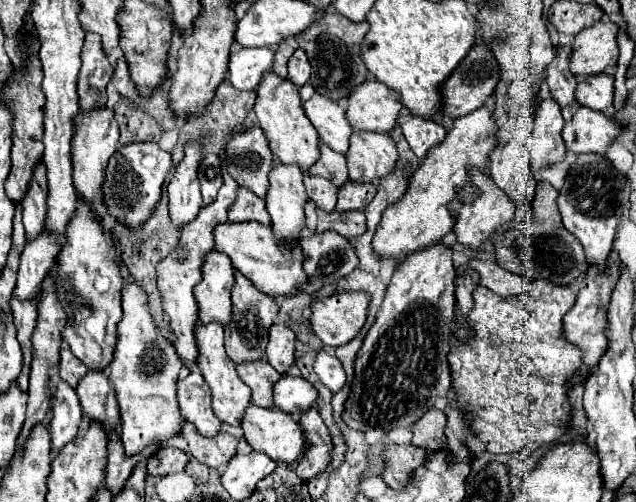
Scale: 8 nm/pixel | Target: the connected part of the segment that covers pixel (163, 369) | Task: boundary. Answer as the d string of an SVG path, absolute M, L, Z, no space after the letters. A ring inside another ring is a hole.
M130 273L122 285L122 321L118 323L118 345L110 363L110 383L116 391L122 421L122 445L128 457L150 445L166 445L182 433L186 423L178 407L178 375L184 367L174 349L174 341L158 335L158 327L146 307L146 291L142 291Z

